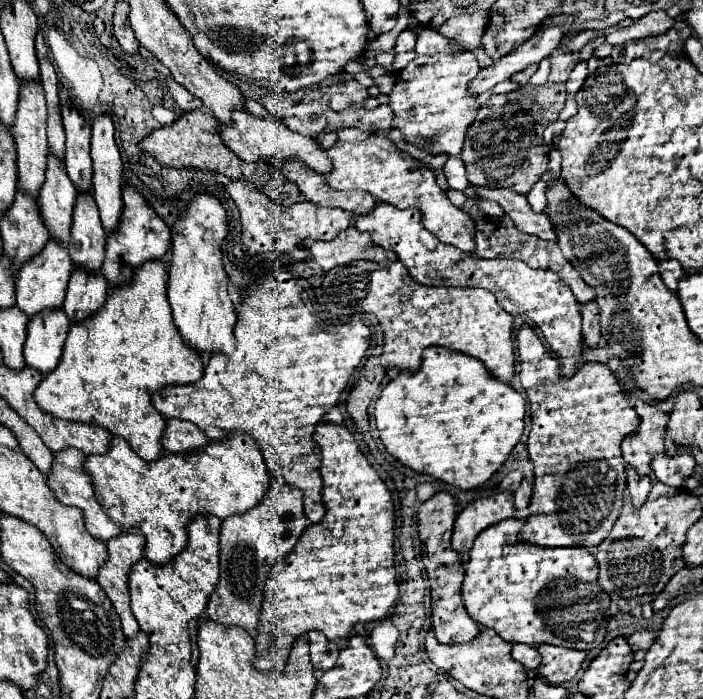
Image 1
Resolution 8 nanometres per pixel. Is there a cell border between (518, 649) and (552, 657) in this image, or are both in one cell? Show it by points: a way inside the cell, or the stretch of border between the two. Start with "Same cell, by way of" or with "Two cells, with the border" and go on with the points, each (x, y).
Two cells, with the border (535, 672), (542, 660), (541, 655), (538, 651), (538, 647)

